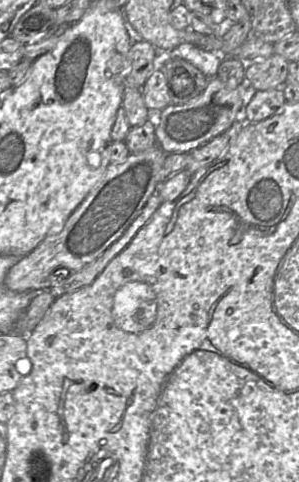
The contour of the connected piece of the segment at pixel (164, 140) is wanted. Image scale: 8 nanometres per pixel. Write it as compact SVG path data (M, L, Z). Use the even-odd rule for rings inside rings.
M213 77L205 90L189 103L170 104L163 110L149 110L149 115L156 120L157 146L166 154L189 153L222 133L232 132L242 116L245 99L243 87L229 89L221 79Z

